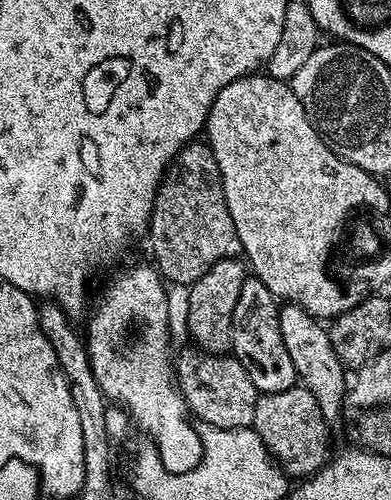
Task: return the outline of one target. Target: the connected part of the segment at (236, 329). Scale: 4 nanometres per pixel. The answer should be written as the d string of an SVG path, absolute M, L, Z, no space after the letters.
M255 275L245 276L238 291L238 303L234 303L231 352L240 361L253 366L256 364L260 368L260 377L258 373L255 382L261 394L286 391L297 380L294 363L290 363L290 355L286 355L286 347L282 343L279 318L277 298L272 296L272 292Z

